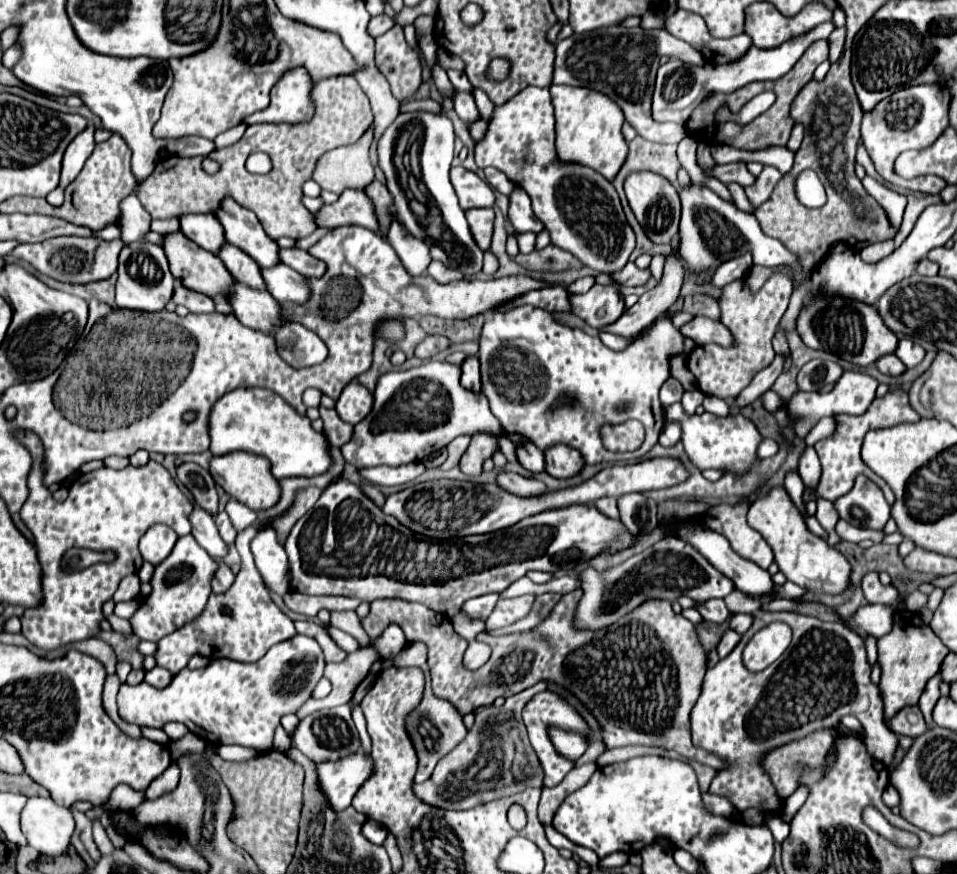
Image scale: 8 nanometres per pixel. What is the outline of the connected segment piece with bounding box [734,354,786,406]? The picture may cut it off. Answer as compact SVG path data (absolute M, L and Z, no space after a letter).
M776 354L774 362L772 362L768 368L760 370L760 372L754 376L754 380L750 382L750 386L744 388L744 390L738 394L738 398L734 400L734 406L746 406L746 404L754 402L760 394L764 394L766 390L770 390L772 384L774 384L774 380L776 380L776 378L782 374L782 370L784 370L784 360L786 360L784 354Z

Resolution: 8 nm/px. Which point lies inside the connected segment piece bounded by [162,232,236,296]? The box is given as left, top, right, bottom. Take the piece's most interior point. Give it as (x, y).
(196, 269)

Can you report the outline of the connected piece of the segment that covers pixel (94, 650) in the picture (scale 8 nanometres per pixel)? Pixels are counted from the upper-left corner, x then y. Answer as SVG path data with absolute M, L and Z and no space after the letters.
M90 638L90 640L86 640L86 642L76 642L76 644L72 644L76 650L80 650L80 652L88 652L90 656L94 656L94 658L98 658L100 662L118 662L116 660L116 654L114 654L114 650L104 642L104 640L100 640L100 638Z

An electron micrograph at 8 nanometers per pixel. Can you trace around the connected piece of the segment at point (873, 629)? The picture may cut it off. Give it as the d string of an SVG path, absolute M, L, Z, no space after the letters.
M868 604L858 608L854 618L848 618L848 624L860 636L872 634L876 638L882 638L884 634L890 634L890 626L894 626L894 614L888 606Z

